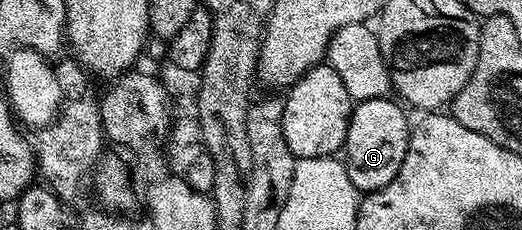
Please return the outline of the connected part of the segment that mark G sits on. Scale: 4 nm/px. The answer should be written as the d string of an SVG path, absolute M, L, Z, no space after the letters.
M392 97L361 99L353 106L342 155L346 160L350 181L354 181L357 191L377 191L398 173L406 157L410 134L410 119L408 123L403 110L405 108Z

